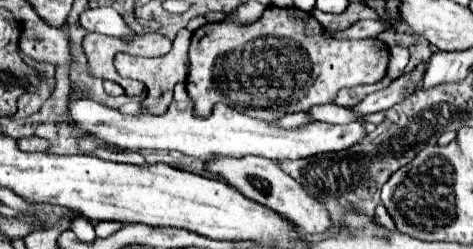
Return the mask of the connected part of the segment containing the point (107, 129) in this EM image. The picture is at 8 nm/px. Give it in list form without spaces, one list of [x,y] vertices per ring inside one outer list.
[[[178,83],[173,89],[173,101],[165,115],[123,115],[115,109],[99,105],[95,101],[73,101],[69,105],[69,117],[73,125],[85,133],[97,135],[99,141],[111,143],[115,147],[123,147],[127,151],[143,151],[143,149],[167,149],[179,151],[191,157],[265,157],[273,161],[283,159],[307,159],[319,157],[325,153],[345,151],[361,139],[365,139],[367,131],[363,123],[347,123],[347,125],[329,125],[313,121],[309,127],[299,127],[297,131],[285,131],[277,127],[275,121],[261,121],[247,115],[241,115],[233,107],[225,103],[217,103],[209,117],[197,117],[193,111],[193,101],[187,95],[185,83]]]

